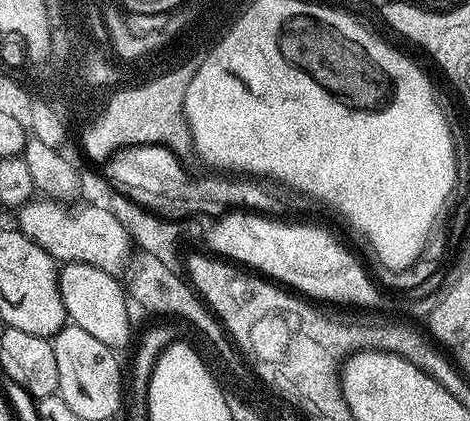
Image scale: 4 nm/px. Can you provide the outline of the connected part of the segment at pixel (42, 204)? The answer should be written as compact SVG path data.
M32 199L26 205L19 206L17 228L50 257L54 257L56 262L84 261L106 273L122 274L133 257L133 242L125 227L114 217L110 208L77 204L56 199Z

